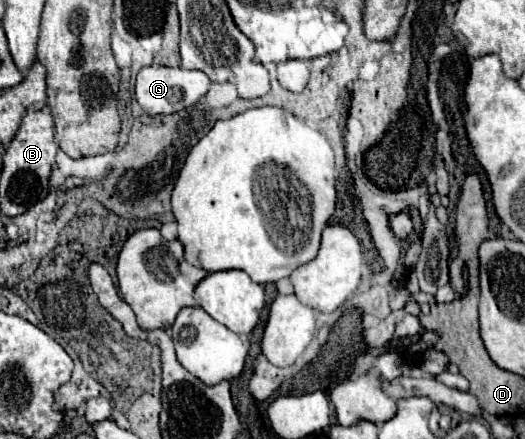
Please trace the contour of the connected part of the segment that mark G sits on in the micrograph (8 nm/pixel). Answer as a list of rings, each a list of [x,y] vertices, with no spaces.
[[[148,65],[136,75],[136,99],[140,107],[148,115],[176,113],[186,107],[196,105],[210,89],[210,79],[202,71],[188,71],[182,67],[164,67],[164,65]]]

